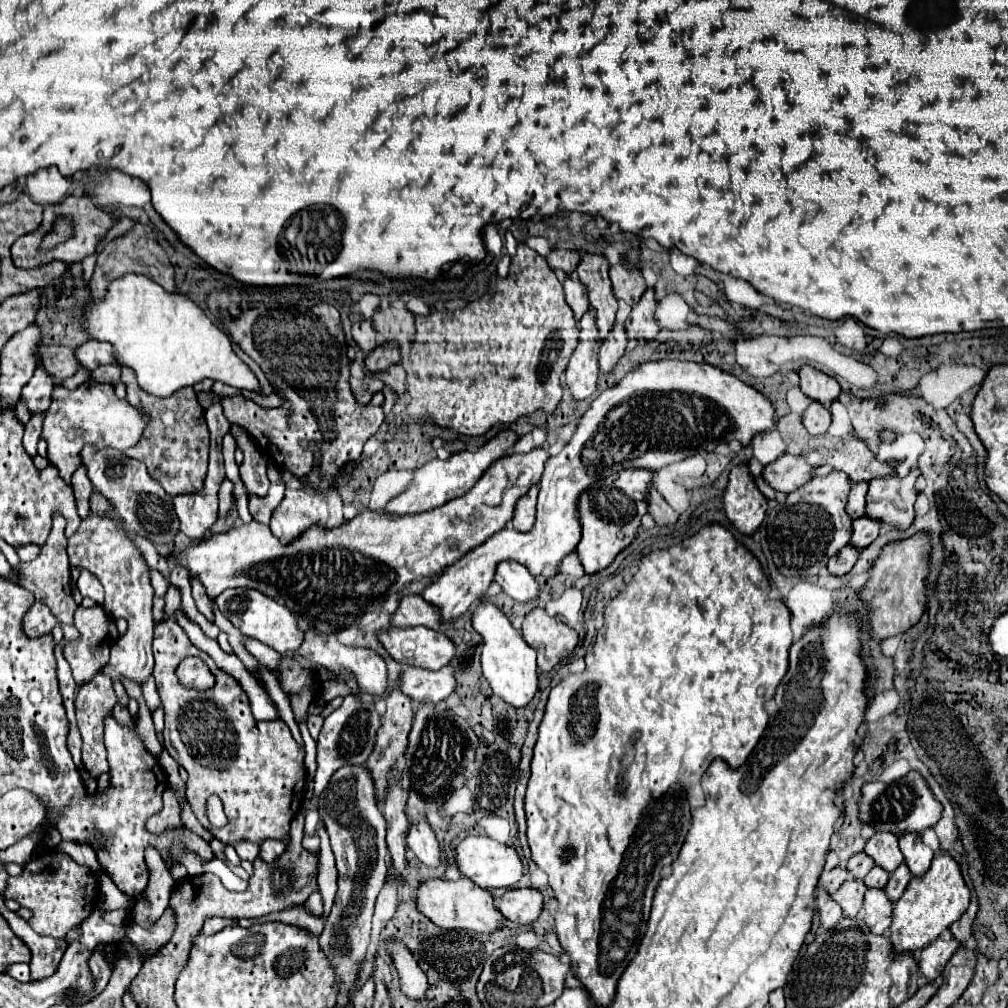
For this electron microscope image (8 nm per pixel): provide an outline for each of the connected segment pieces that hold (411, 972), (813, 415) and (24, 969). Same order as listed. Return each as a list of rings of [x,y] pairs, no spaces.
[[[387,943],[387,951],[391,953],[395,967],[401,977],[401,991],[411,999],[423,999],[427,991],[427,977],[419,969],[417,961],[409,953],[403,943]]]
[[[813,401],[803,413],[803,423],[811,435],[823,435],[831,425],[831,411],[823,409],[819,401]]]
[[[17,963],[11,969],[7,969],[7,973],[13,975],[15,979],[19,979],[19,981],[29,981],[31,979],[31,975],[29,975],[29,963]]]

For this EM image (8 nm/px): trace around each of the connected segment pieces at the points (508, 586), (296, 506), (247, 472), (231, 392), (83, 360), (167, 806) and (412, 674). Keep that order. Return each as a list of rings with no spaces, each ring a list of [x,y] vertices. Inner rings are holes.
[[[517,561],[499,563],[499,571],[495,573],[495,581],[503,587],[503,591],[509,597],[513,597],[515,601],[521,601],[521,603],[535,601],[539,597],[539,593],[541,593],[539,583]]]
[[[287,487],[283,501],[273,511],[271,531],[283,543],[289,543],[311,525],[323,525],[331,529],[339,527],[343,521],[345,517],[343,517],[341,495],[317,497],[315,493],[309,493],[305,489]]]
[[[233,425],[231,435],[237,441],[237,447],[243,451],[245,461],[241,463],[241,479],[247,487],[247,493],[255,493],[259,497],[264,497],[269,491],[269,479],[267,479],[267,461],[263,453],[259,451],[259,445],[251,439],[243,427]]]
[[[216,381],[211,389],[219,398],[241,395],[241,390]]]
[[[87,341],[77,347],[77,359],[83,367],[95,369],[99,365],[109,365],[115,361],[115,349],[107,341]]]
[[[167,789],[167,791],[163,793],[163,809],[161,809],[156,816],[148,819],[146,829],[150,833],[161,835],[161,833],[165,833],[165,831],[173,831],[173,829],[179,829],[179,827],[183,827],[179,803],[177,803],[175,795]]]
[[[447,665],[439,671],[405,667],[399,675],[399,681],[401,681],[403,693],[407,693],[413,701],[439,703],[439,701],[447,699],[457,687],[455,671],[451,665]]]

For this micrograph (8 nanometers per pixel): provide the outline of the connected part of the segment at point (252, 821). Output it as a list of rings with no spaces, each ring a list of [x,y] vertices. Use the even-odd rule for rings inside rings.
[[[173,619],[155,627],[153,655],[153,677],[165,709],[167,751],[189,773],[189,805],[195,817],[225,845],[237,845],[241,841],[261,845],[267,839],[283,841],[287,845],[291,841],[289,825],[305,801],[307,781],[303,762],[305,751],[295,743],[289,727],[283,721],[255,721],[247,693],[241,689],[239,681],[221,671],[207,653],[197,649]],[[189,655],[201,657],[215,673],[215,689],[199,693],[179,683],[175,669]],[[211,793],[221,797],[229,821],[221,829],[211,827],[205,815],[205,801]]]

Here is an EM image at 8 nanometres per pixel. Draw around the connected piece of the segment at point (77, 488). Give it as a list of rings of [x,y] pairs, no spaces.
[[[81,465],[81,467],[73,473],[71,485],[73,485],[75,497],[77,497],[79,515],[81,515],[81,519],[83,519],[83,517],[87,517],[87,513],[89,513],[89,497],[91,497],[91,493],[93,493],[93,485],[91,485],[91,481],[89,481],[89,477],[87,477],[85,465]]]

